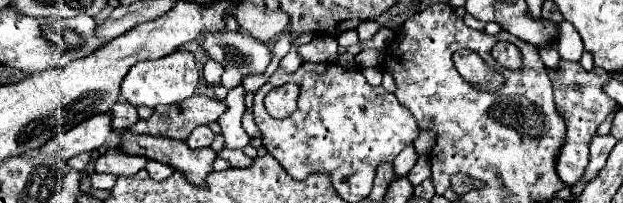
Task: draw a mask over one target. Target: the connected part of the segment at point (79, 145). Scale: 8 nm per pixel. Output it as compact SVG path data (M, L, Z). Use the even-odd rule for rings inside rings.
M109 112L95 114L93 118L87 118L81 122L81 126L75 126L73 130L67 130L59 134L57 138L51 138L45 146L41 146L41 154L51 154L63 162L67 162L71 156L95 150L107 142L111 136L113 126Z

